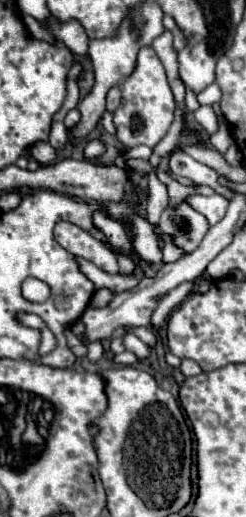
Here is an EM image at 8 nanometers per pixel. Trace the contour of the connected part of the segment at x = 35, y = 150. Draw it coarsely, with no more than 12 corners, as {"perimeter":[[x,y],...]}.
{"perimeter":[[49,142],[31,146],[31,156],[47,164],[55,160],[55,150]]}

